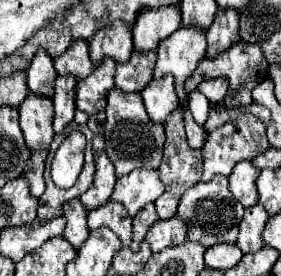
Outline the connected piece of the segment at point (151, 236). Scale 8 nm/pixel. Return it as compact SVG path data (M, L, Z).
M178 216L168 220L158 220L150 226L146 234L146 242L150 244L152 252L160 252L168 246L178 246L186 242L186 224Z

